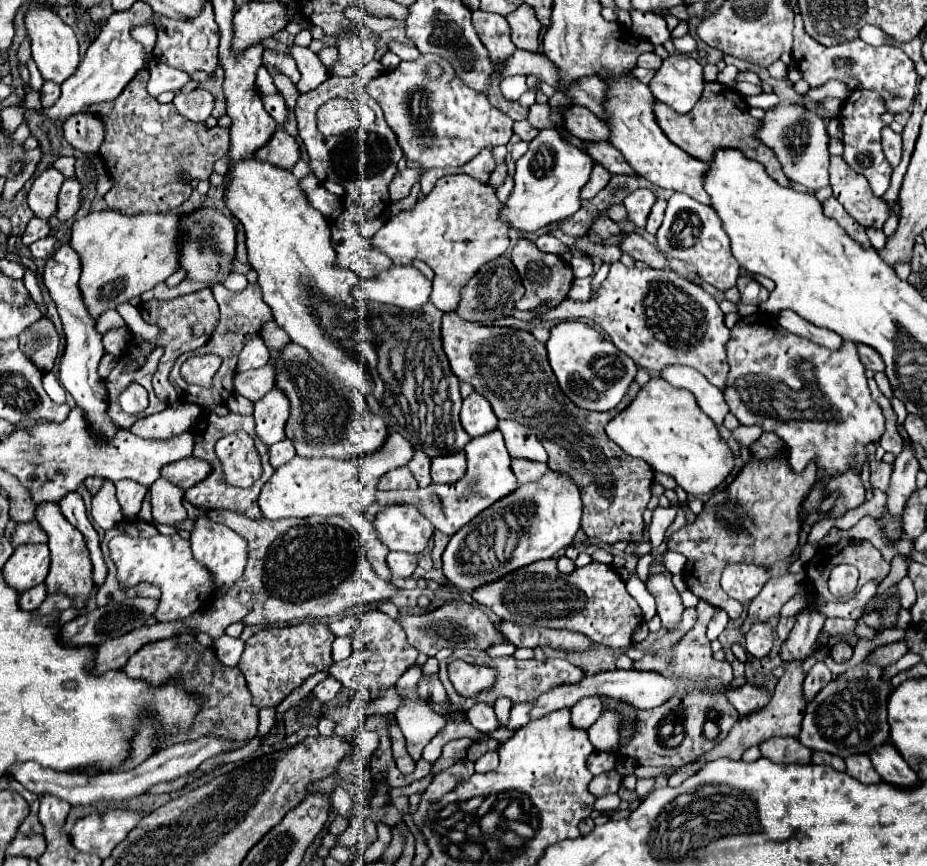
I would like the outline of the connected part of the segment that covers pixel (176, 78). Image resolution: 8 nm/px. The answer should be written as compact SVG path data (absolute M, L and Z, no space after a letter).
M158 60L148 62L150 80L148 80L148 92L156 98L160 92L166 90L182 90L184 84L190 80L186 72L180 72L176 68L170 68L166 64L160 64Z

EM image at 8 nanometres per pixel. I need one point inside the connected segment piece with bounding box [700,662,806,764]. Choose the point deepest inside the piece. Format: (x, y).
(783, 717)

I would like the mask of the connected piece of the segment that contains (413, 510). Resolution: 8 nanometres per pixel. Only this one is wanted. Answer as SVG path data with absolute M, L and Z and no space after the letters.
M404 502L382 506L372 524L380 542L386 544L388 550L410 554L420 554L434 532L432 522L426 520L416 506Z

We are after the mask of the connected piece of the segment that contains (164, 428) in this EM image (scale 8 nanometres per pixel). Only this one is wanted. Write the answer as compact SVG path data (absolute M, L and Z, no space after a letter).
M176 402L160 414L142 418L130 428L130 432L141 438L164 440L178 432L190 430L200 418L200 414L202 414L202 408L198 404Z

